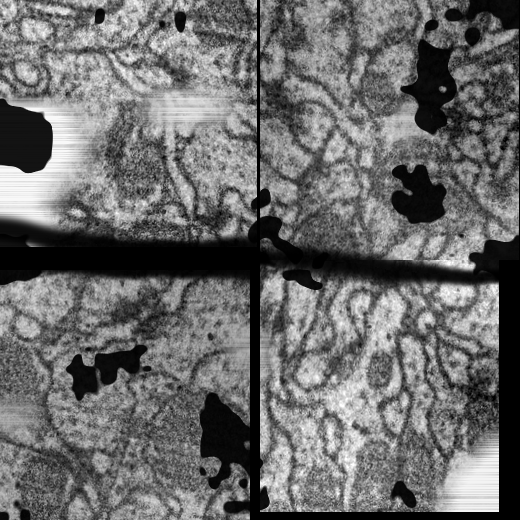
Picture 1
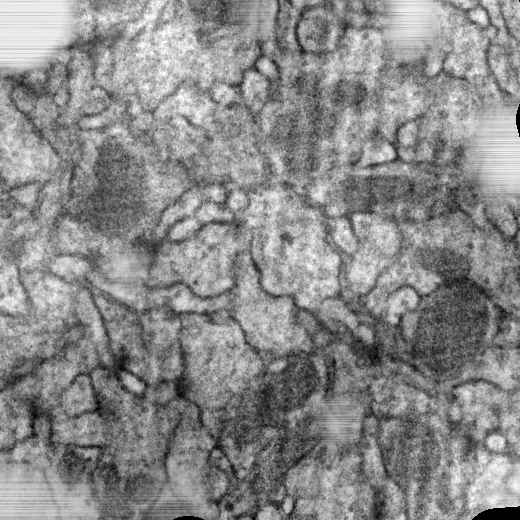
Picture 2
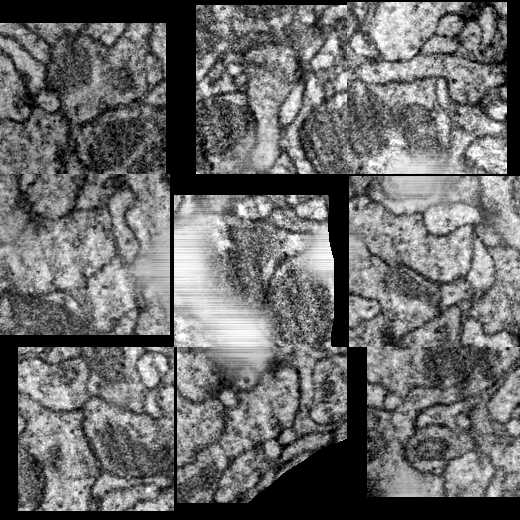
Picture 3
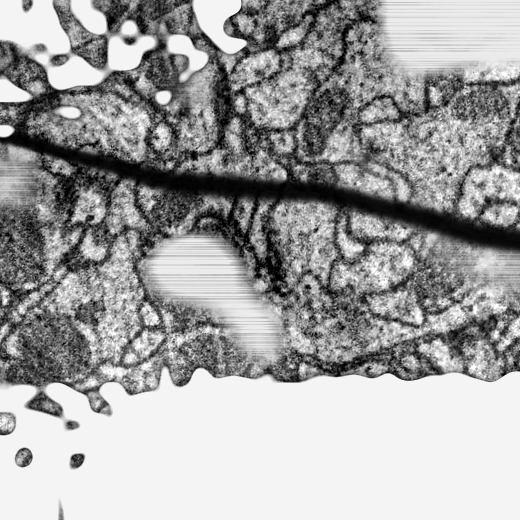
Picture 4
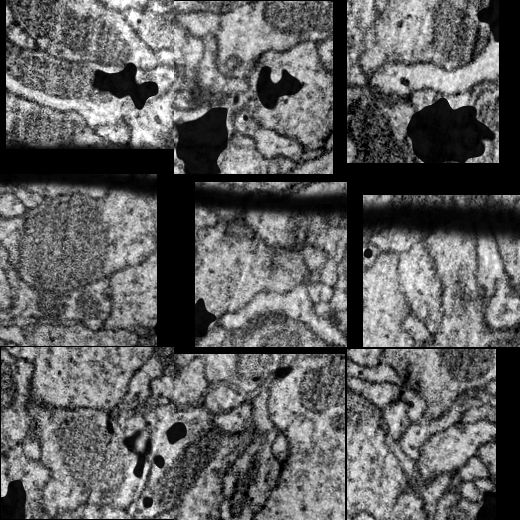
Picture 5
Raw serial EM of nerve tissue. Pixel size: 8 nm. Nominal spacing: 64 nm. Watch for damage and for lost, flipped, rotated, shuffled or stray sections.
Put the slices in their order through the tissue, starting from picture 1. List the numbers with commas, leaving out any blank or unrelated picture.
1, 5, 2, 3, 4

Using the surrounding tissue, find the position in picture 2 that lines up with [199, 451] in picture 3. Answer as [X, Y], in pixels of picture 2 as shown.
[478, 108]

